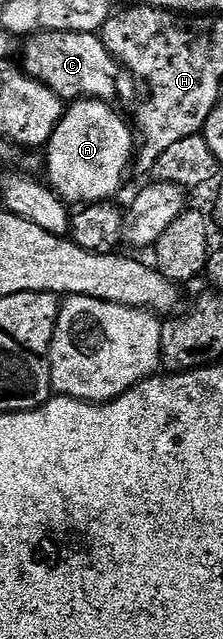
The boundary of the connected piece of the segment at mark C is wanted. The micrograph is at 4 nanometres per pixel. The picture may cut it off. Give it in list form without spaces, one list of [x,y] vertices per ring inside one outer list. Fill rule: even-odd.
[[[50,30],[40,31],[26,42],[24,74],[50,89],[62,101],[72,102],[80,97],[96,97],[103,101],[114,99],[121,68],[105,48],[100,35]]]

